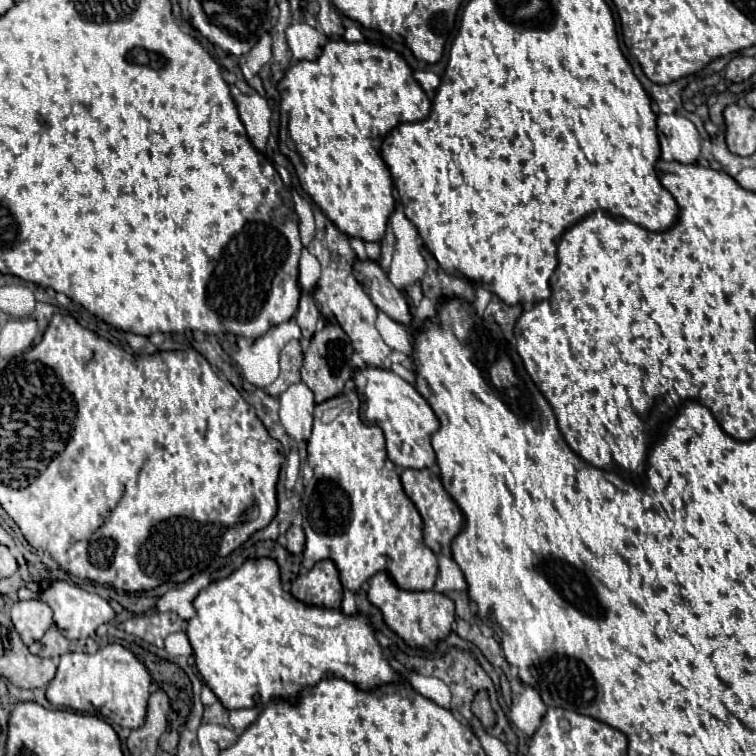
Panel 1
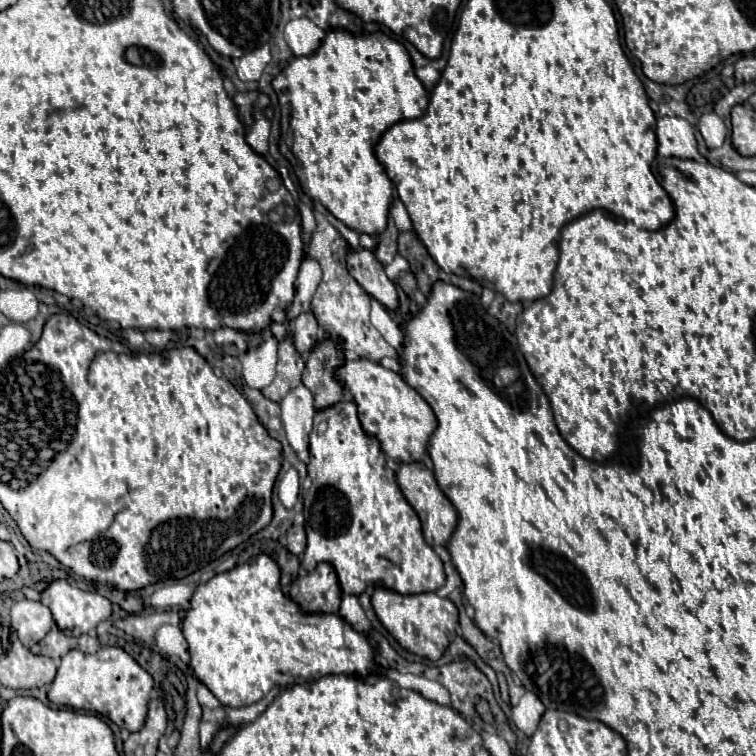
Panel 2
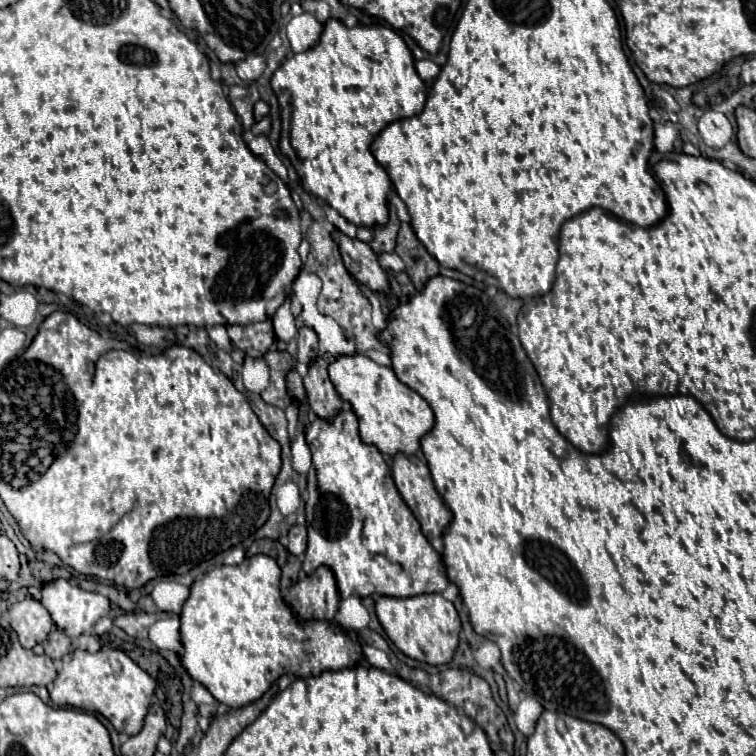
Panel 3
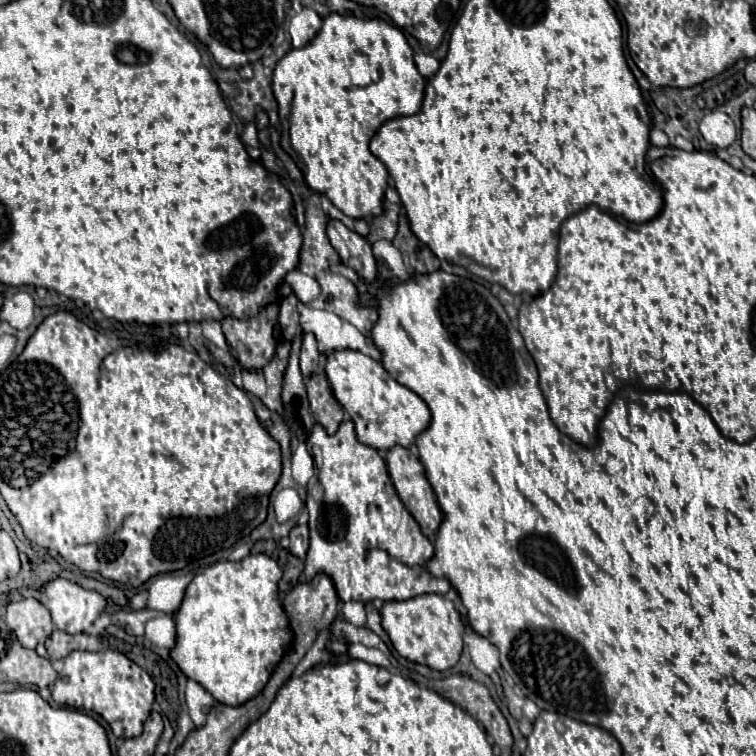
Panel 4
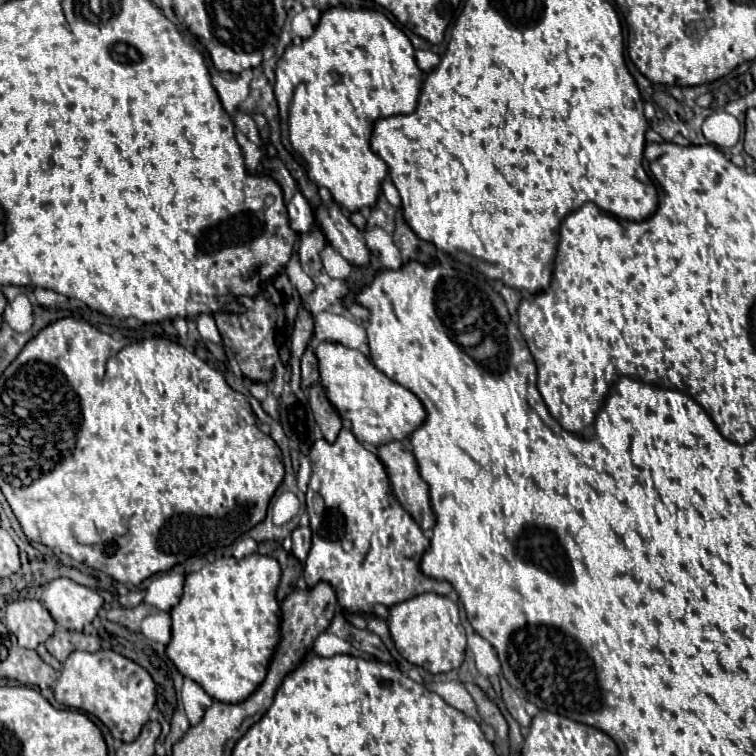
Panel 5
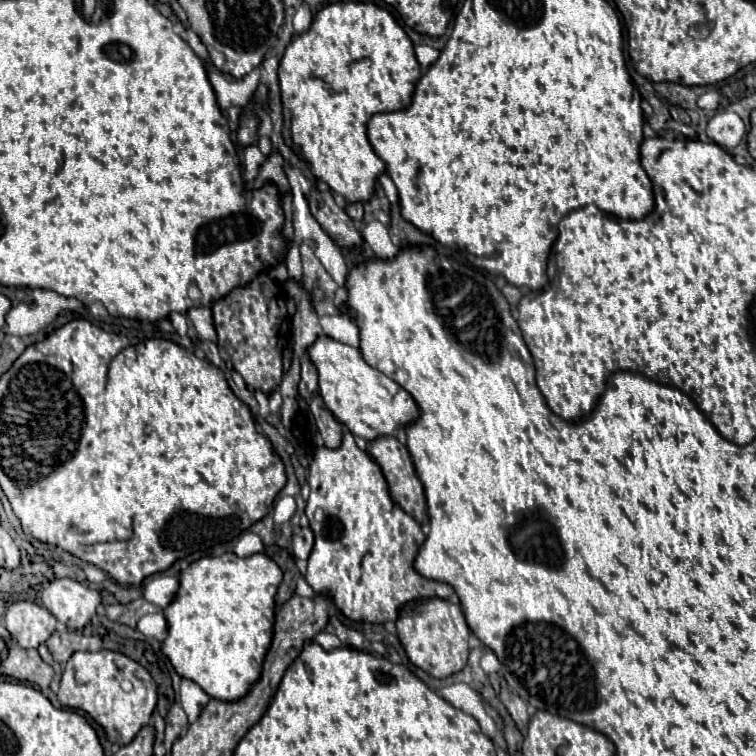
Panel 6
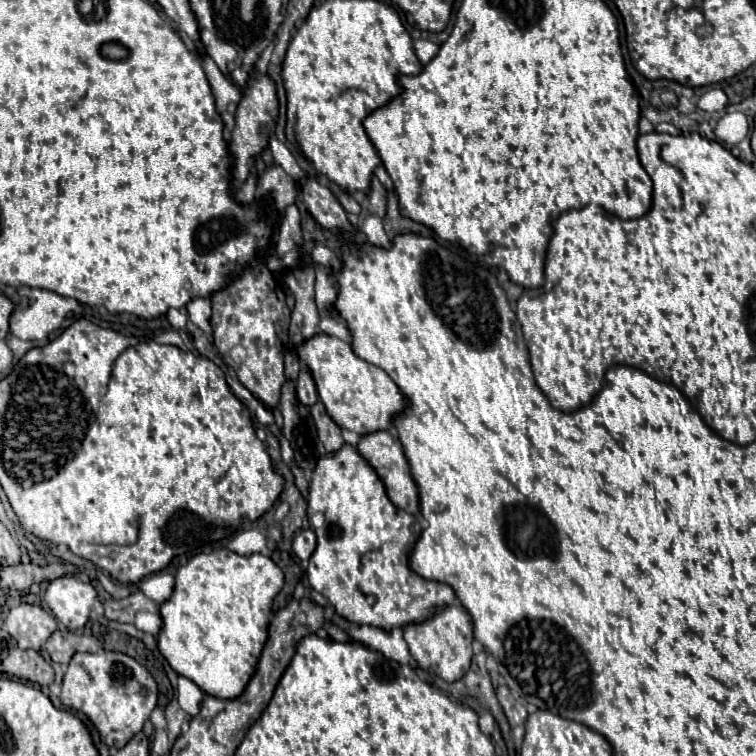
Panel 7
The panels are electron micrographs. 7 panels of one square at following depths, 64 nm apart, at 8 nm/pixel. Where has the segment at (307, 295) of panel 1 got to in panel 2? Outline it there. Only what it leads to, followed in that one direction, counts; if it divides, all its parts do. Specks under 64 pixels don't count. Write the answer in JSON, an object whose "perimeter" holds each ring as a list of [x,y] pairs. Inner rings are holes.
{"perimeter":[[[300,312],[294,318],[294,344],[300,354],[312,350],[318,340],[318,322],[312,312]]]}

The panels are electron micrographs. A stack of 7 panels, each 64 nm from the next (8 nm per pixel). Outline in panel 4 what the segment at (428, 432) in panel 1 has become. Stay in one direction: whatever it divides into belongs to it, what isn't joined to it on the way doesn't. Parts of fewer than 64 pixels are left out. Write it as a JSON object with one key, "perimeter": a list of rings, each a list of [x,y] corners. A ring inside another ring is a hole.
{"perimeter":[[[342,350],[342,352],[330,352],[326,354],[326,376],[332,384],[332,390],[334,390],[334,396],[336,400],[344,406],[344,410],[348,412],[348,416],[352,418],[352,422],[356,424],[356,434],[358,434],[358,440],[362,444],[368,444],[380,452],[388,452],[388,448],[392,446],[402,446],[402,448],[410,448],[416,440],[416,436],[428,428],[430,424],[430,408],[426,406],[426,402],[416,394],[412,392],[410,388],[398,384],[386,370],[380,362],[372,360],[370,356],[362,354],[362,352],[356,352],[356,350]]]}

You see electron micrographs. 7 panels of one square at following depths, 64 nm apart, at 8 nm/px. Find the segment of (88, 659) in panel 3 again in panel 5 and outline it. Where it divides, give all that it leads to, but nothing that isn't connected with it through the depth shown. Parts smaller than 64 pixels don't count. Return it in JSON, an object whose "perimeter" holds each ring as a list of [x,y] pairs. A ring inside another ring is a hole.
{"perimeter":[[[76,650],[62,666],[58,684],[54,688],[54,698],[62,706],[78,708],[100,718],[116,740],[132,742],[136,736],[140,736],[142,726],[150,720],[150,710],[156,702],[156,684],[142,666],[118,652],[98,650],[92,654]]]}

